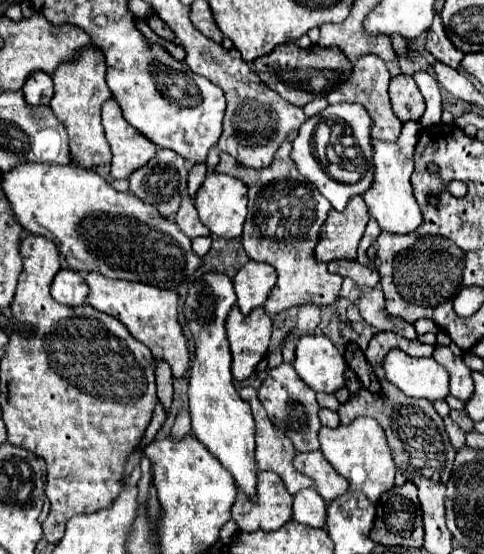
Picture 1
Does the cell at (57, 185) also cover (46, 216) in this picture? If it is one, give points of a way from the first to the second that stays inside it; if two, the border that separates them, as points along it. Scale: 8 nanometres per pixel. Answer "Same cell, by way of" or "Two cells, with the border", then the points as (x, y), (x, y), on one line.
Same cell, by way of (57, 200)

